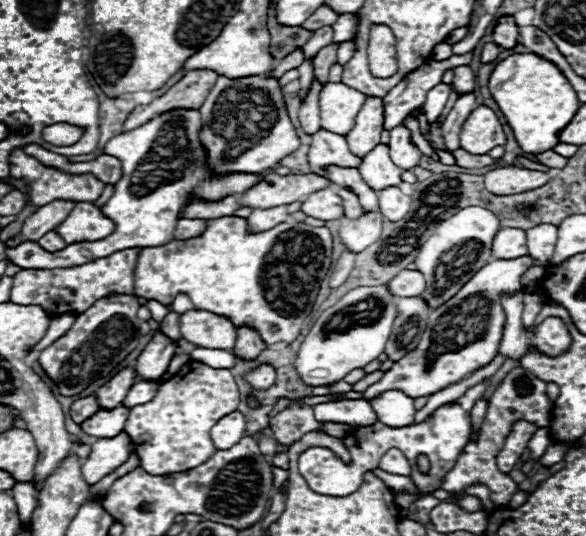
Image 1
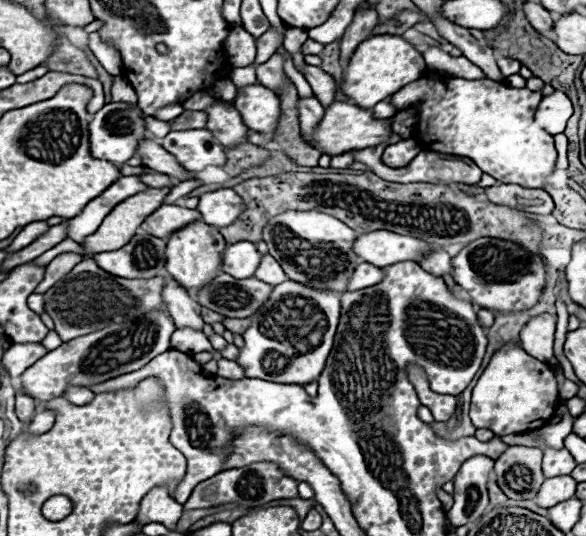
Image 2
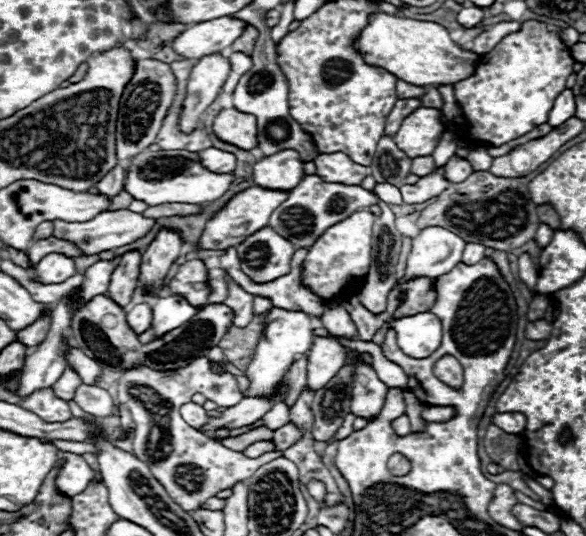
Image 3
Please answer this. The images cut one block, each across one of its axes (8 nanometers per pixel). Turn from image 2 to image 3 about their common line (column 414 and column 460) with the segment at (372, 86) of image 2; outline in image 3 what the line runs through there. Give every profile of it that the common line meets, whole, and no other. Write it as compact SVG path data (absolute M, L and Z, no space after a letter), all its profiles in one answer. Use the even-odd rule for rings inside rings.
M384 12L370 14L366 28L360 32L360 38L352 46L362 54L368 64L380 66L392 72L398 80L414 86L456 84L474 72L480 58L474 52L458 48L450 40L448 30L436 22L420 22Z

